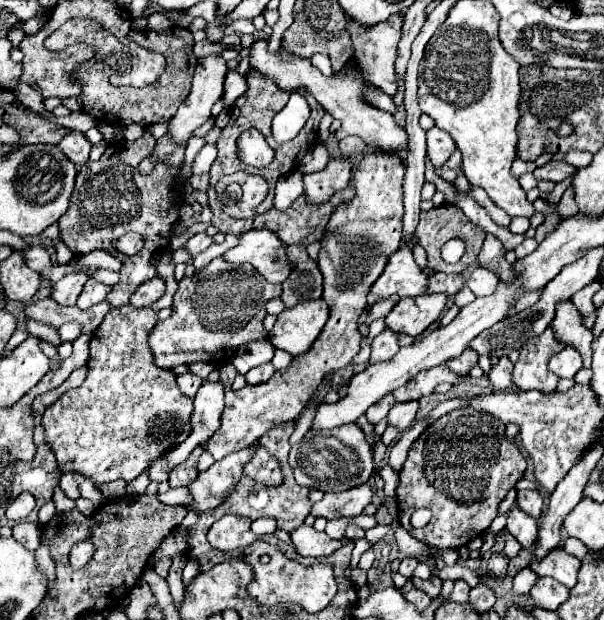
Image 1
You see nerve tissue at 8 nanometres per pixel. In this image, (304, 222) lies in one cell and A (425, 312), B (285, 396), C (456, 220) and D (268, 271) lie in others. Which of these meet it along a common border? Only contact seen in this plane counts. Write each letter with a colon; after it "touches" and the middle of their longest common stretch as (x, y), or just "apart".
A: apart
B: touches (335, 209)
C: apart
D: touches (273, 233)

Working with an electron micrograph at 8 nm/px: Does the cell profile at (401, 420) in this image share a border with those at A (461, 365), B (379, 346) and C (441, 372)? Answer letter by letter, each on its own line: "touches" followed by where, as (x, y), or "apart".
A: apart
B: apart
C: touches (406, 401)

